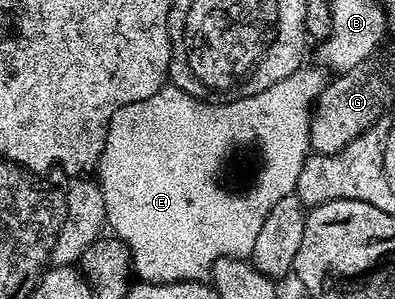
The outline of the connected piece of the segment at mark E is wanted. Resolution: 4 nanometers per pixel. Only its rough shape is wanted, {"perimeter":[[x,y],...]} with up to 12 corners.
{"perimeter":[[330,82],[165,85],[98,164],[145,283],[248,259],[293,194]]}

